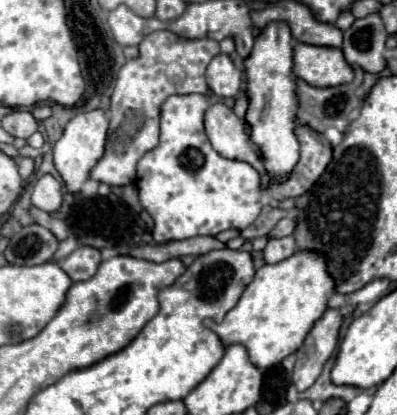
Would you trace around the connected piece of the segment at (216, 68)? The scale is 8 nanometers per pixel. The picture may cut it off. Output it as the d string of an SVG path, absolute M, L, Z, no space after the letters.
M218 54L212 58L206 70L208 88L220 98L236 98L242 88L242 72L236 68L230 56Z

